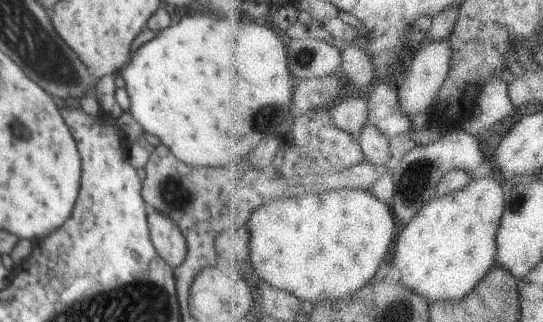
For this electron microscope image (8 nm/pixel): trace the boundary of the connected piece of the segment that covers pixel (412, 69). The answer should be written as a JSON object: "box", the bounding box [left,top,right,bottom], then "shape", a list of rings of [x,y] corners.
{"box":[398,38,453,119],"shape":[[[451,38],[447,41],[435,41],[435,43],[424,43],[422,50],[416,50],[416,56],[410,60],[409,67],[404,79],[398,84],[399,99],[403,105],[403,111],[415,119],[419,113],[429,111],[436,105],[441,89],[445,87],[449,73],[451,73],[451,63],[453,63],[453,43]]]}

